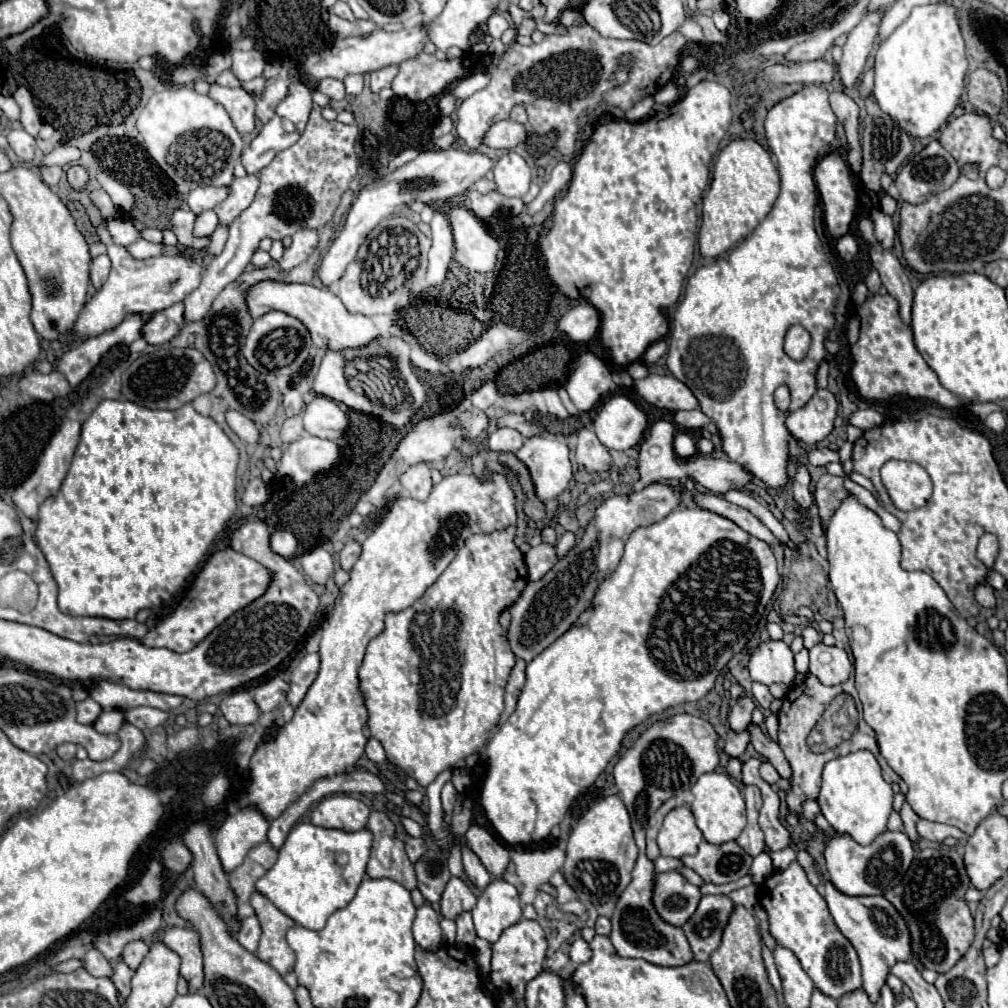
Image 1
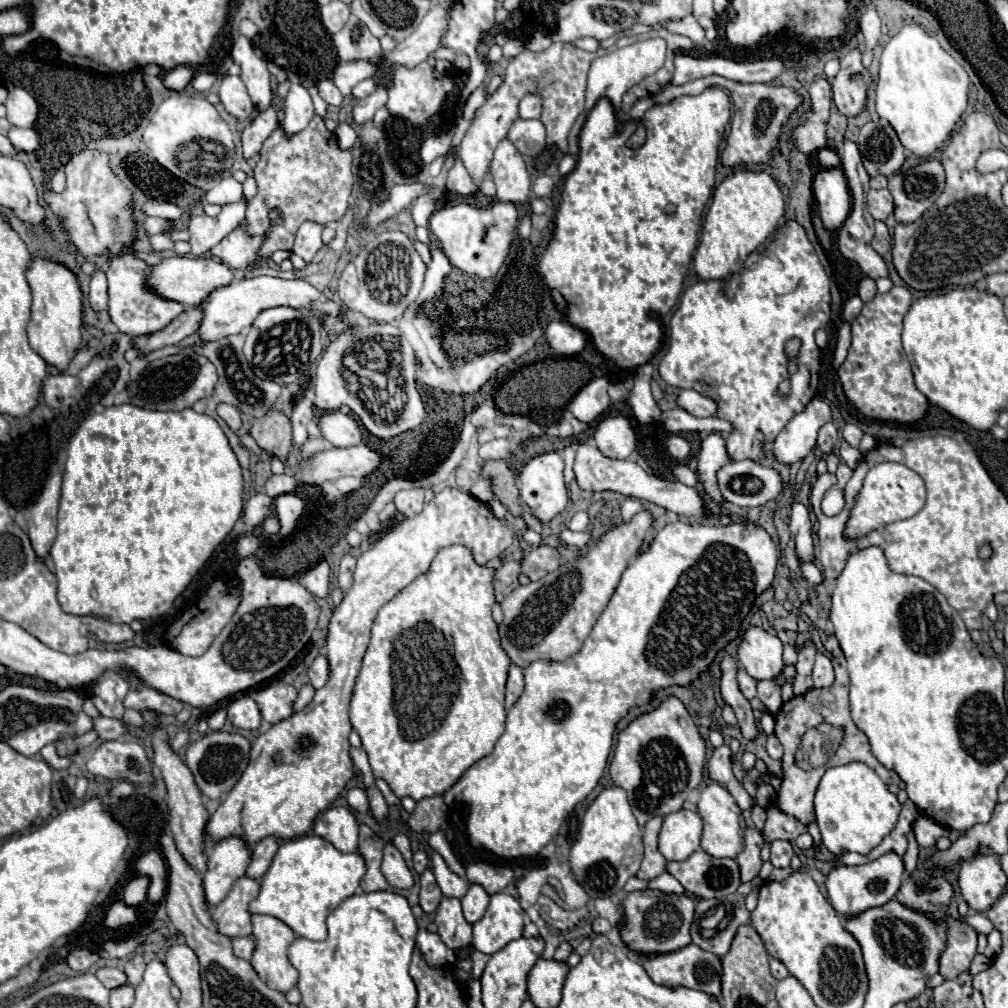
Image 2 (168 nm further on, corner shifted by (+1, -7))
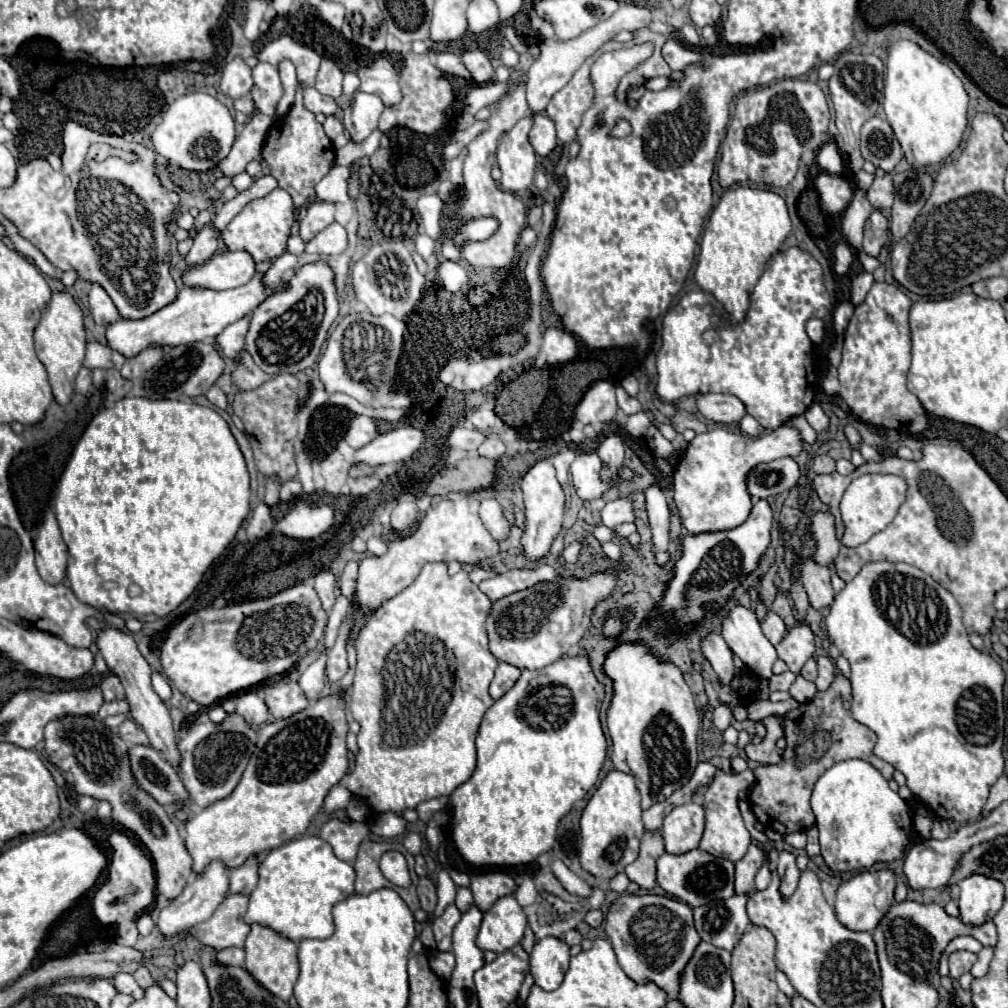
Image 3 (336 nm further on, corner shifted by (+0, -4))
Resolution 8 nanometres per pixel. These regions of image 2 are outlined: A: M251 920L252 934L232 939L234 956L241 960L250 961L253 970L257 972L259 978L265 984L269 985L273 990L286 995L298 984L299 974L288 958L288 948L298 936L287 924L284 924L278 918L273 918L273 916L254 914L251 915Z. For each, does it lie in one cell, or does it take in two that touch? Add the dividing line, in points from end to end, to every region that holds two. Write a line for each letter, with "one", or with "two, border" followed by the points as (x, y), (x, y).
A: two, border (249, 935), (253, 940), (253, 951), (250, 960)

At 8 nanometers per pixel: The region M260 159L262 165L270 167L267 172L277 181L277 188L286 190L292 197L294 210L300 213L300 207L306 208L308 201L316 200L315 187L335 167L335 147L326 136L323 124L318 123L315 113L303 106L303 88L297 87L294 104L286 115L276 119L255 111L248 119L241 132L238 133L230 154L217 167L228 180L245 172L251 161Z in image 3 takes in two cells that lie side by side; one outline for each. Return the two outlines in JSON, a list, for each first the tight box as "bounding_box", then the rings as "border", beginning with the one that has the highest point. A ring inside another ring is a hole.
[{"bounding_box":[262,87,335,213],"border":[[[297,87],[294,104],[286,115],[277,116],[262,147],[262,165],[270,167],[267,172],[277,181],[277,188],[286,190],[292,197],[294,210],[300,213],[300,207],[306,208],[308,201],[316,200],[315,187],[335,167],[335,147],[326,136],[323,124],[318,123],[315,113],[303,106],[303,88]]]},{"bounding_box":[217,111,275,180],"border":[[[257,111],[246,119],[230,154],[217,166],[222,171],[224,179],[228,180],[245,172],[251,161],[261,158],[262,147],[274,123],[275,119]]]}]

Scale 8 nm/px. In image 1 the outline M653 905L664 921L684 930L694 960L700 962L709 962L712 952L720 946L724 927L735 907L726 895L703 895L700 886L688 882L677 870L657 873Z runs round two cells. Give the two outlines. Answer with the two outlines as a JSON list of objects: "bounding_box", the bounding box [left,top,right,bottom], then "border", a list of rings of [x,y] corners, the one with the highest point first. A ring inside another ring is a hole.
[{"bounding_box":[653,871,702,928],"border":[[[679,871],[657,873],[653,905],[660,917],[670,925],[682,928],[695,913],[702,897],[700,886],[688,882]]]},{"bounding_box":[682,895,734,962],"border":[[[703,895],[695,913],[682,926],[695,961],[709,962],[712,952],[720,946],[734,907],[726,895]]]}]

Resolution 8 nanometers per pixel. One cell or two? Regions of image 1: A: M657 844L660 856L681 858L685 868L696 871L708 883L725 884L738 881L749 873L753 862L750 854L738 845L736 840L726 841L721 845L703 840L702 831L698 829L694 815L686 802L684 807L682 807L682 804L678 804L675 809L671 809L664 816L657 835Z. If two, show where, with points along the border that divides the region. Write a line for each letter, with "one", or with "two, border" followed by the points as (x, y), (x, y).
A: two, border (702, 839), (694, 854), (685, 854), (680, 857)

